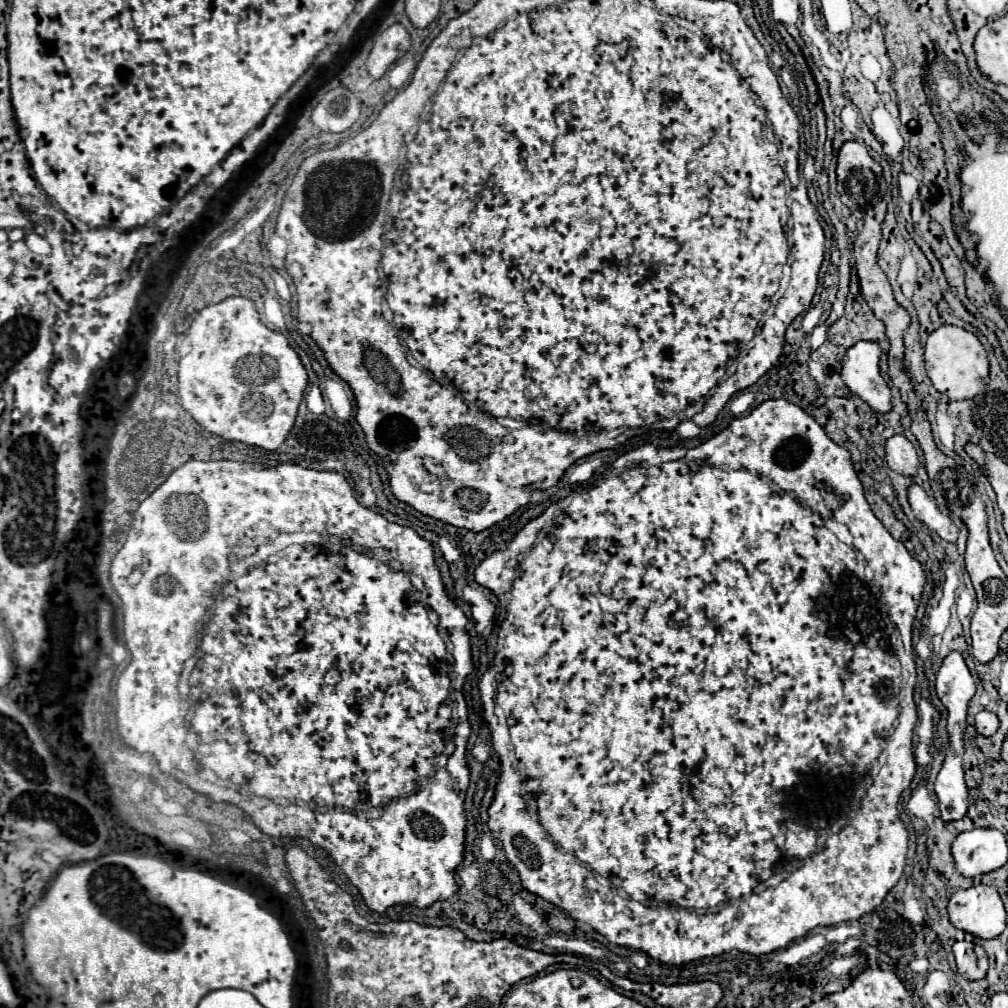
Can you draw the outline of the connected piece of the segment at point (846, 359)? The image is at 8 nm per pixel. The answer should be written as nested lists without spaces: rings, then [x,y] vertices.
[[[861,340],[843,356],[841,378],[847,388],[877,412],[891,410],[891,390],[879,374],[879,346]]]

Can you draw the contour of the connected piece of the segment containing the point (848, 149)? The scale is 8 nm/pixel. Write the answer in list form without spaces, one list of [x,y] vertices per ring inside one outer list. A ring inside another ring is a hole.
[[[847,140],[839,150],[839,156],[837,156],[837,182],[839,184],[845,184],[847,180],[845,174],[849,172],[849,168],[869,168],[875,174],[879,172],[881,176],[881,166],[869,156],[865,144],[857,140]]]

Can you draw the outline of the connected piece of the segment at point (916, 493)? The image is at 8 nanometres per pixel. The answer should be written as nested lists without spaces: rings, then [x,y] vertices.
[[[917,484],[909,486],[909,504],[917,520],[921,520],[929,530],[937,532],[947,542],[957,542],[959,528],[953,524],[949,516],[941,514],[941,510],[935,504],[935,498],[927,496],[927,492],[921,486]]]

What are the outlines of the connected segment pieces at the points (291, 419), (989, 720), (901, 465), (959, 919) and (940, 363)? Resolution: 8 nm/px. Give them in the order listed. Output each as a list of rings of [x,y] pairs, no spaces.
[[[231,296],[199,310],[186,337],[177,344],[177,350],[181,356],[177,370],[181,406],[199,430],[207,430],[225,440],[261,446],[265,450],[277,450],[285,442],[295,424],[295,414],[309,376],[287,336],[277,330],[269,330],[261,322],[259,312],[251,306],[249,298]]]
[[[981,710],[977,716],[975,716],[975,730],[983,736],[993,736],[995,730],[999,728],[999,720],[993,712],[989,710]]]
[[[895,434],[885,442],[885,460],[891,470],[905,476],[913,476],[919,464],[915,446],[903,434]]]
[[[977,884],[949,898],[949,920],[955,928],[977,938],[997,938],[1005,928],[1005,908],[993,886]]]
[[[943,324],[929,334],[925,344],[925,368],[933,386],[951,400],[967,400],[977,396],[985,388],[989,378],[987,354],[979,338],[951,324]]]

